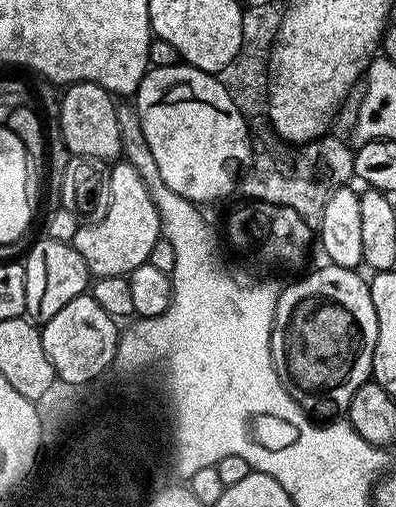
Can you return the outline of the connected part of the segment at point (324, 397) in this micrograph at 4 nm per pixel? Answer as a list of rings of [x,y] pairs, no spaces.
[[[332,264],[324,265],[320,270],[315,270],[312,274],[305,275],[300,282],[295,282],[292,286],[287,287],[284,285],[280,289],[277,308],[275,309],[274,328],[271,329],[270,352],[273,356],[275,369],[279,371],[279,377],[283,379],[287,389],[291,391],[291,395],[299,401],[300,408],[306,410],[308,414],[316,419],[331,420],[347,411],[349,404],[353,400],[353,392],[357,392],[357,388],[361,388],[361,384],[365,384],[371,378],[373,352],[377,344],[377,312],[373,308],[373,296],[366,277],[362,278],[359,275],[361,273],[356,272],[354,269]]]

